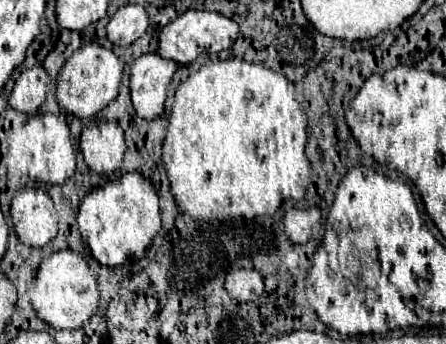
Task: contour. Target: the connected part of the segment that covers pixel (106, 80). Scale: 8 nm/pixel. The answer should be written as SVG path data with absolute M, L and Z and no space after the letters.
M98 43L82 45L64 63L64 67L58 75L56 95L58 95L58 103L60 103L62 111L78 115L78 117L90 117L90 115L102 111L116 97L116 93L120 89L122 69L124 69L124 63L118 55L114 55L112 49L106 49Z

